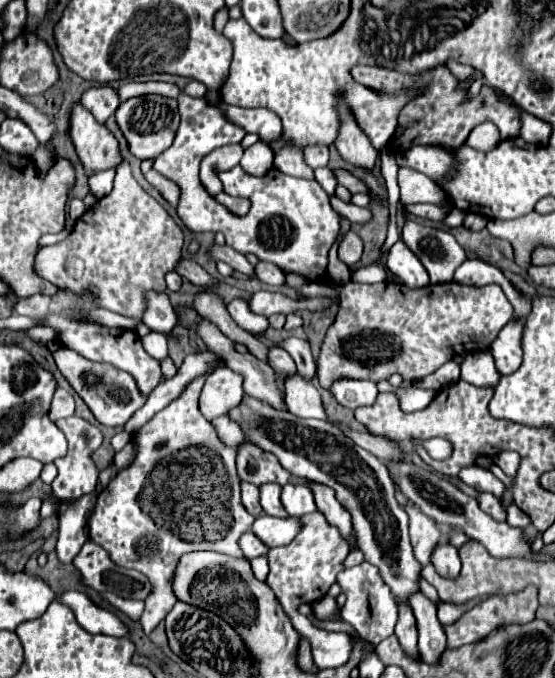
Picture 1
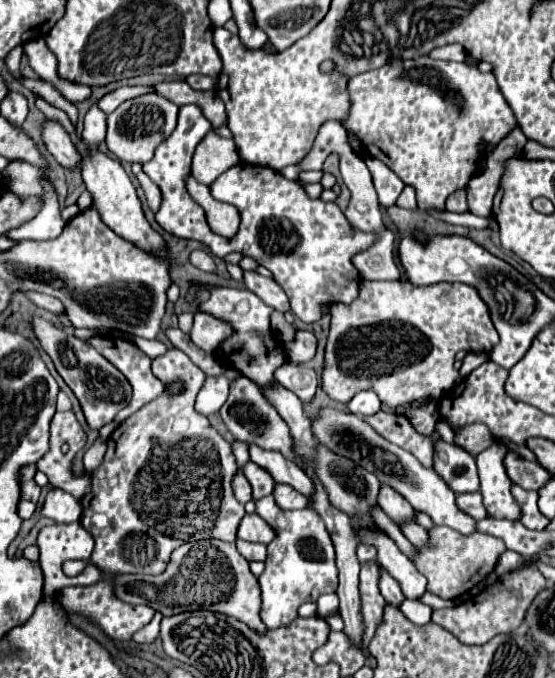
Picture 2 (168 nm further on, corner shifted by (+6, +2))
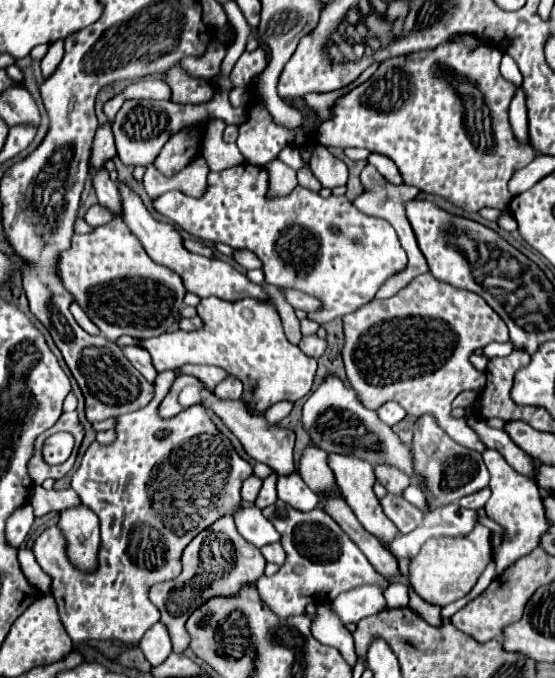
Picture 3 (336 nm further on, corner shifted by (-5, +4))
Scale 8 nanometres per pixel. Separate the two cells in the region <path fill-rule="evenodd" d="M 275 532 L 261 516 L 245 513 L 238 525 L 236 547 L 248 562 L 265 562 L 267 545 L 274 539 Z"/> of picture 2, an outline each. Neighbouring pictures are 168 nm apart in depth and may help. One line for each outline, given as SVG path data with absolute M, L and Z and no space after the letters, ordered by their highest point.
M245 513L238 525L236 539L246 542L270 544L275 532L261 516Z
M236 539L236 547L248 562L265 562L267 559L267 545L263 543L246 542Z

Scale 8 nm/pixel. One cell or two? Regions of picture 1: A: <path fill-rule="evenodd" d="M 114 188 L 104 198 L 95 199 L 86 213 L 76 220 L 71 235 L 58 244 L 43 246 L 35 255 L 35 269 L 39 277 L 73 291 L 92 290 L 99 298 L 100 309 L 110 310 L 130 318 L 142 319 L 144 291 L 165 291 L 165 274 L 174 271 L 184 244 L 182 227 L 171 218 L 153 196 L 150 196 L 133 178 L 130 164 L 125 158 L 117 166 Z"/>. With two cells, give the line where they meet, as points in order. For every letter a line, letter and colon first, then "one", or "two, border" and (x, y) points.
A: one

